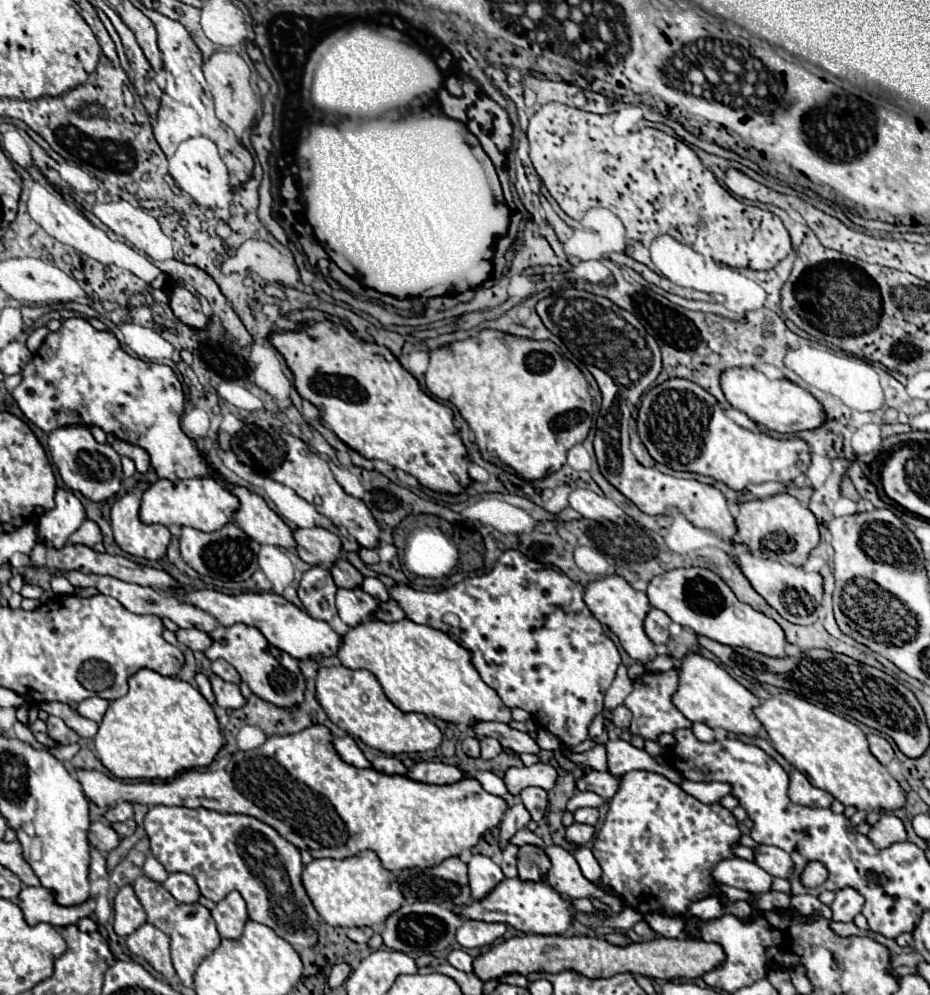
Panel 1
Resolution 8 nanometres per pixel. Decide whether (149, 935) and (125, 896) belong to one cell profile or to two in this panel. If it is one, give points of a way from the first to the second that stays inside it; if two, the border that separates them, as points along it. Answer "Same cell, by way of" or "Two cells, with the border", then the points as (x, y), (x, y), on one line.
Two cells, with the border (124, 939), (128, 938), (128, 935), (134, 933), (136, 929), (139, 929), (142, 925), (144, 925), (144, 923), (147, 922)

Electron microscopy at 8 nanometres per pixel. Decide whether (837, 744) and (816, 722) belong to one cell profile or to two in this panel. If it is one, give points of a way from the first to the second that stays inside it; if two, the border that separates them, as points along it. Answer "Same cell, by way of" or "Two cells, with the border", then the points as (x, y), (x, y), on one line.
Same cell, by way of (831, 730)

